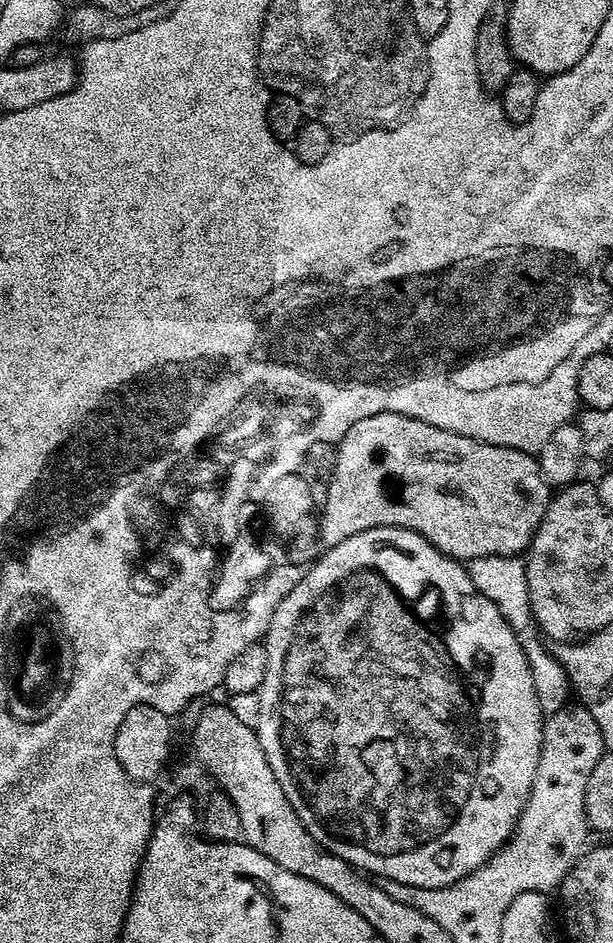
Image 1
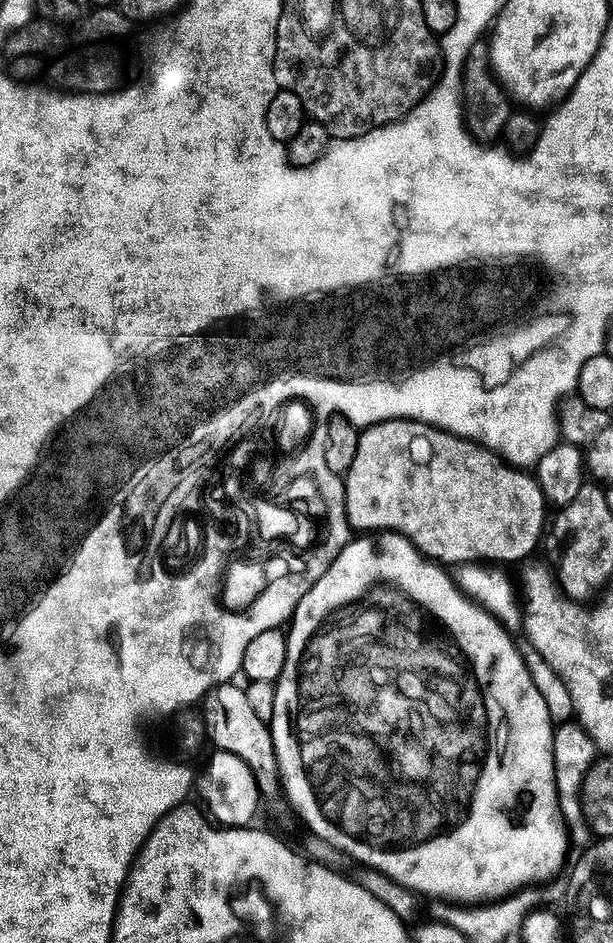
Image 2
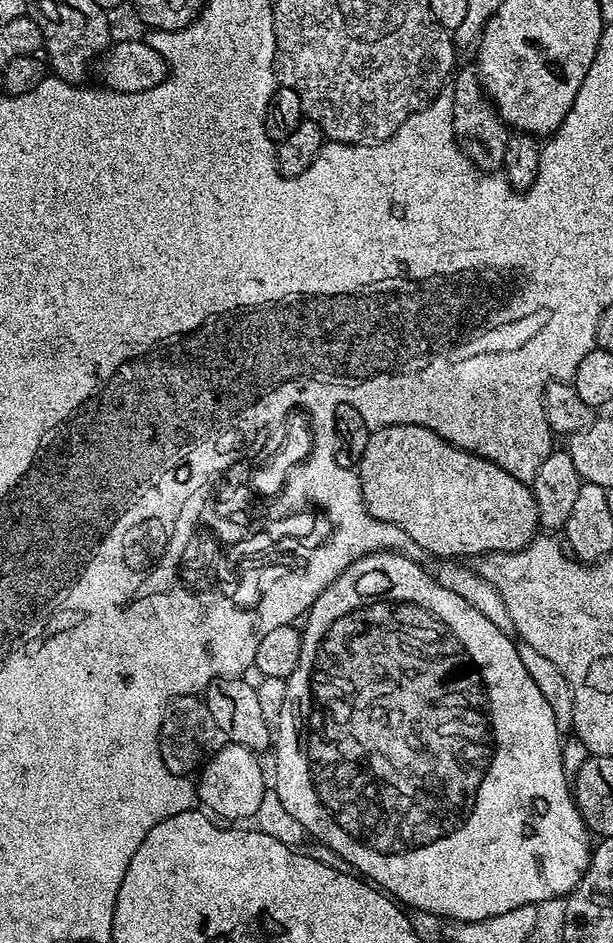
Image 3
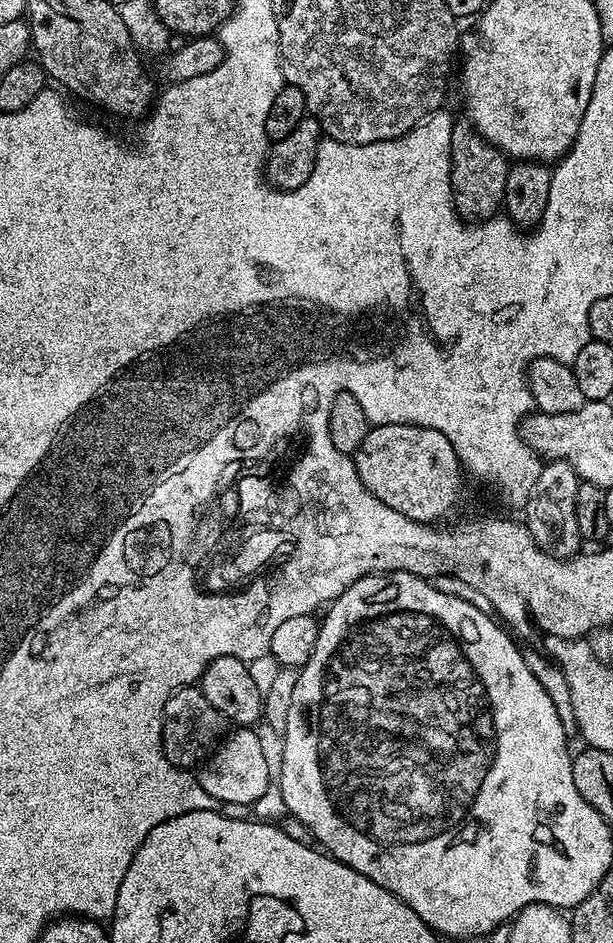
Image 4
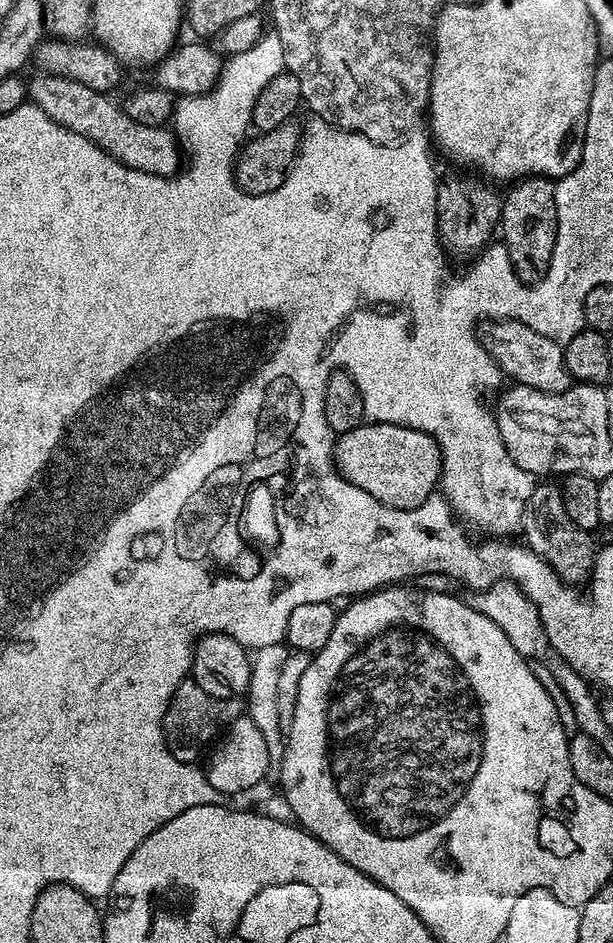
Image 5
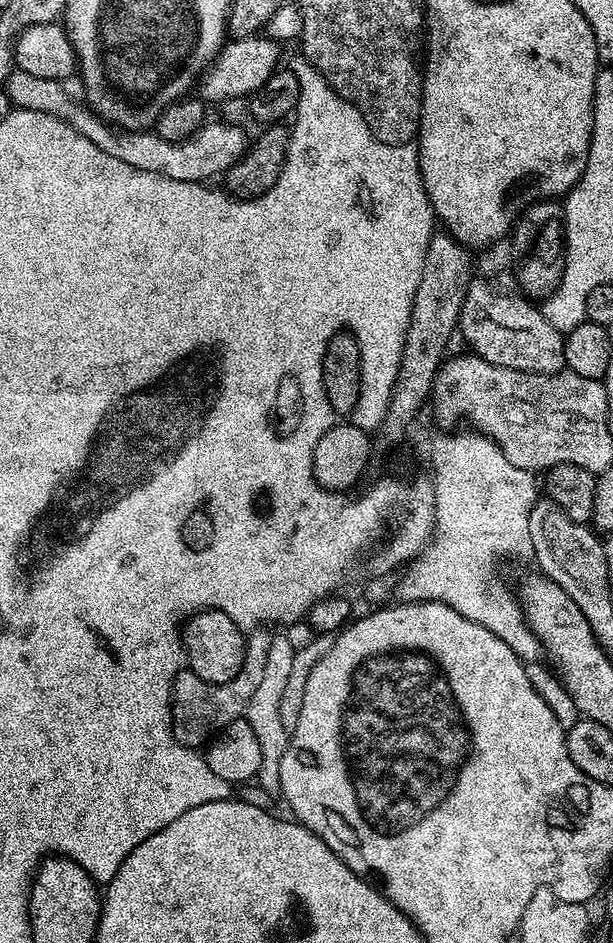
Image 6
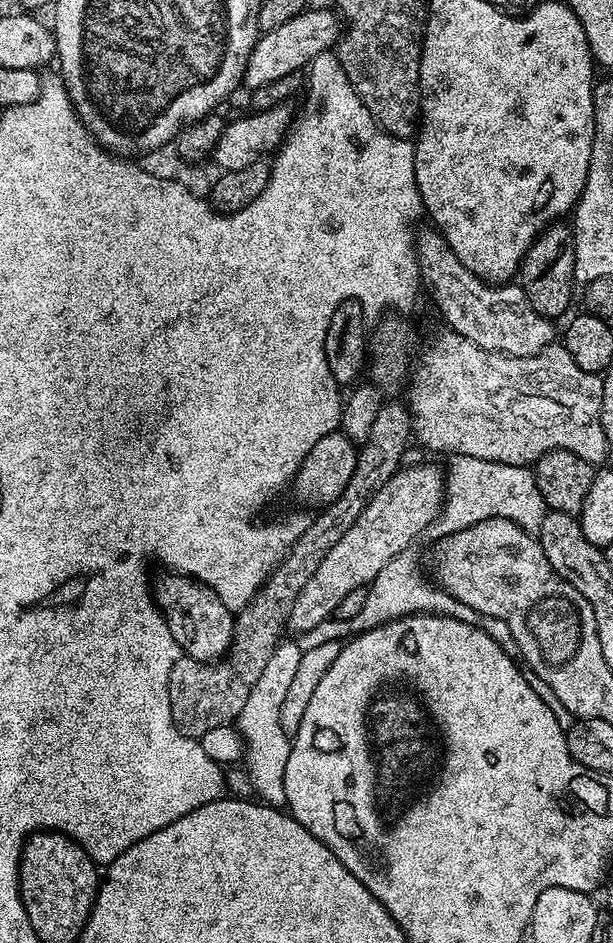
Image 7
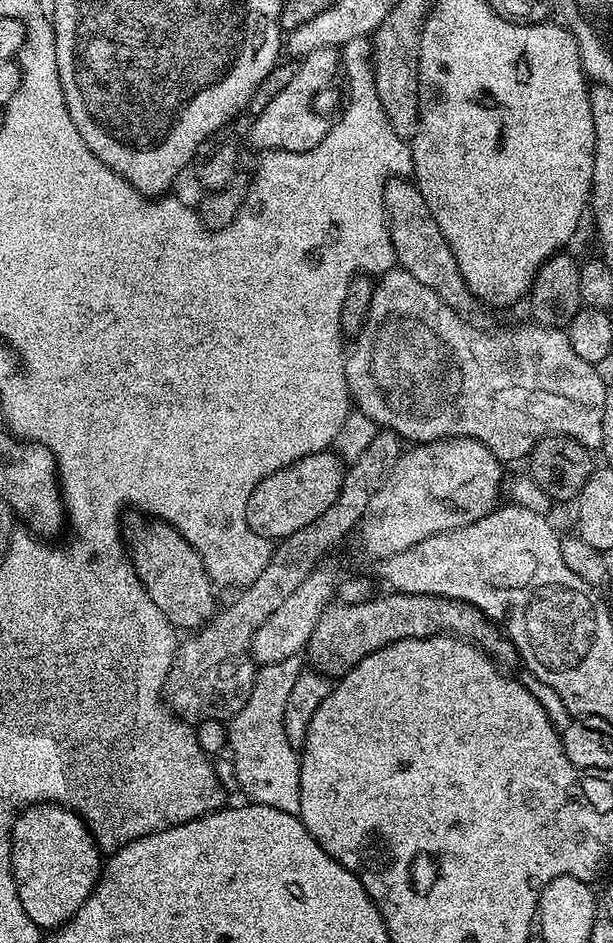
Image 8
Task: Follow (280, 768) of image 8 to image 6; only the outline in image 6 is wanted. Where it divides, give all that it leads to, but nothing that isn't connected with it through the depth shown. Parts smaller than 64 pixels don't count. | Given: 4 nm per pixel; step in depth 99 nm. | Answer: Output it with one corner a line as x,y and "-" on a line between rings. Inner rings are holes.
275,635
270,646
270,658
266,658
266,670
262,677
262,683
254,689
254,694
248,703
246,718
254,734
258,738
258,746
262,750
262,766
258,777
258,785
264,792
269,792
274,798
280,796
280,767
282,766
282,754
286,754
288,737
290,733
286,726
282,726
278,705
282,693
286,687
286,681
290,678
290,670
294,666
294,654
297,645
291,644
284,636

